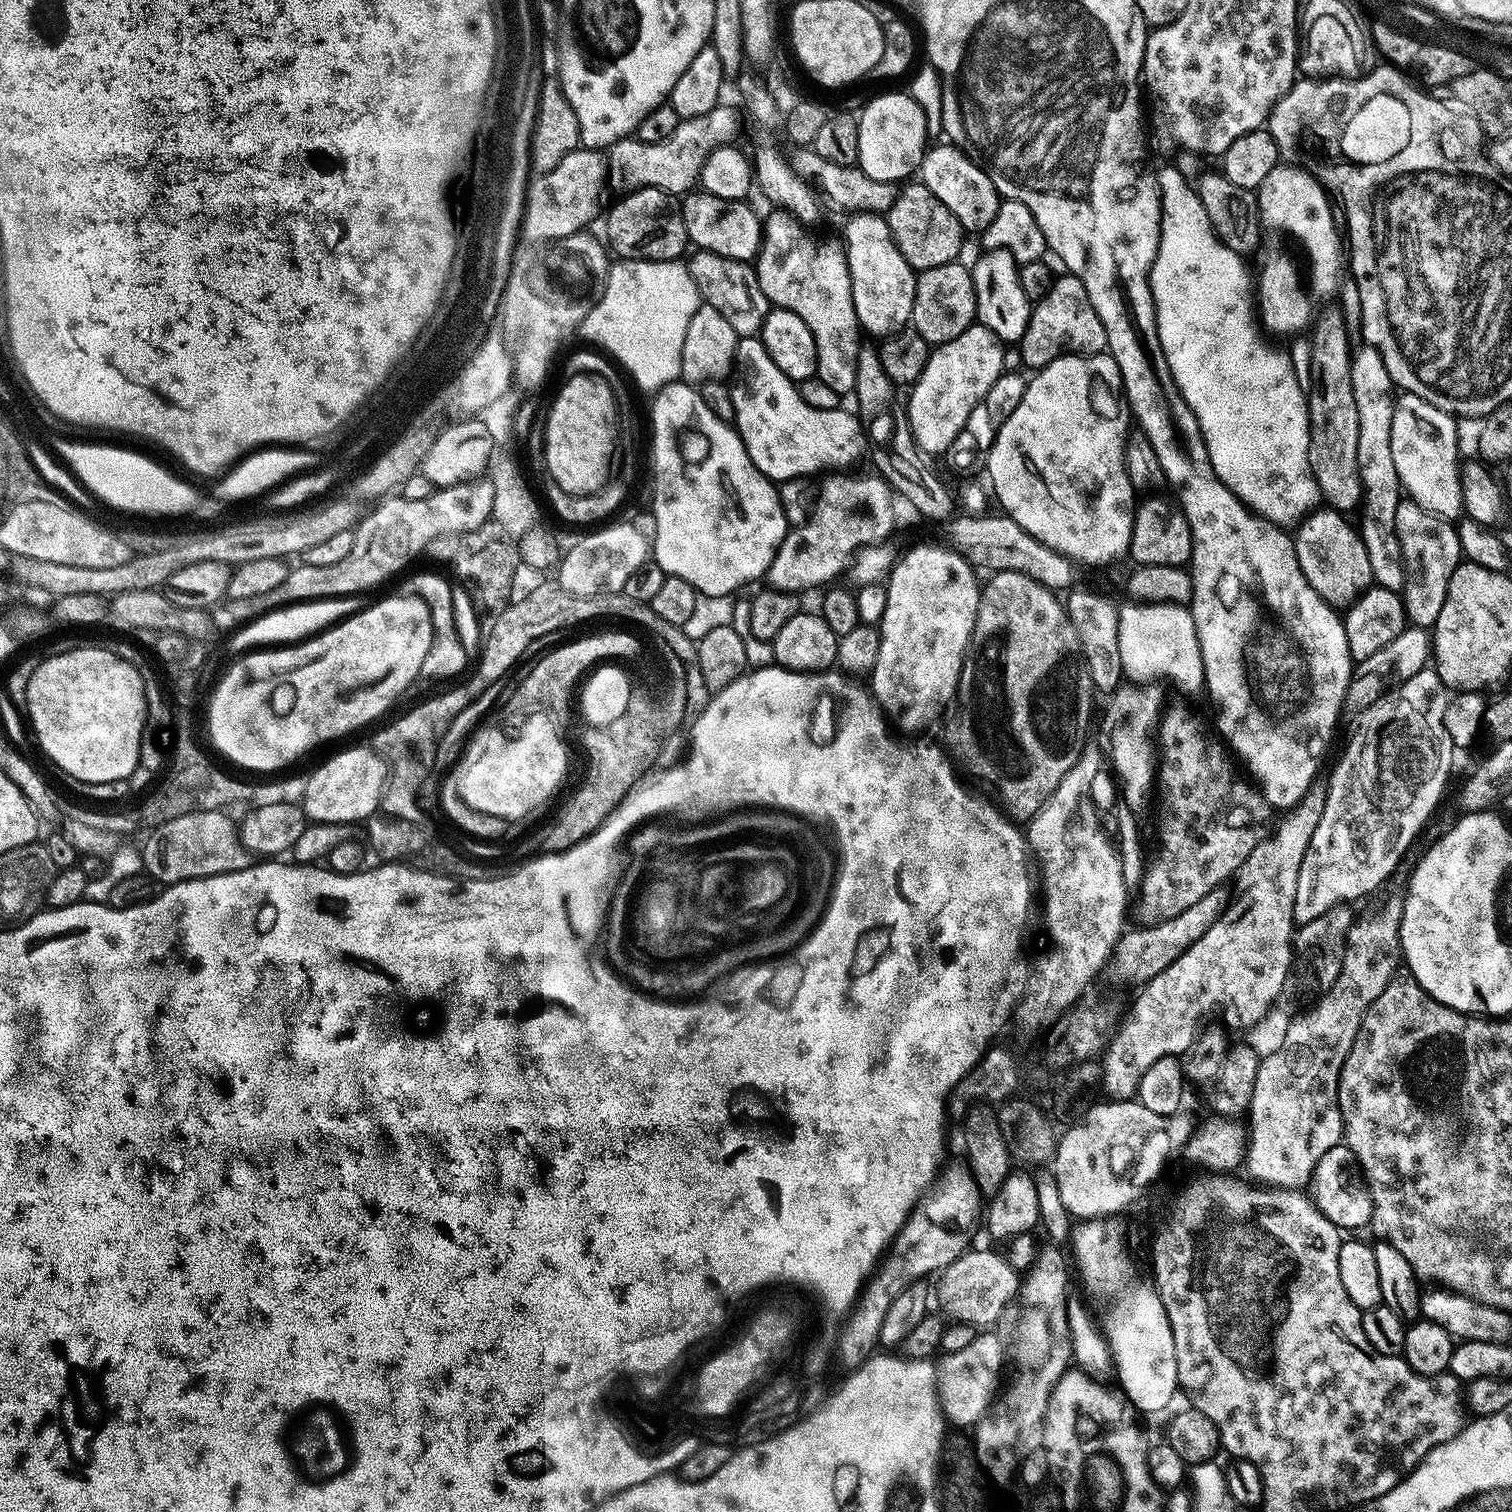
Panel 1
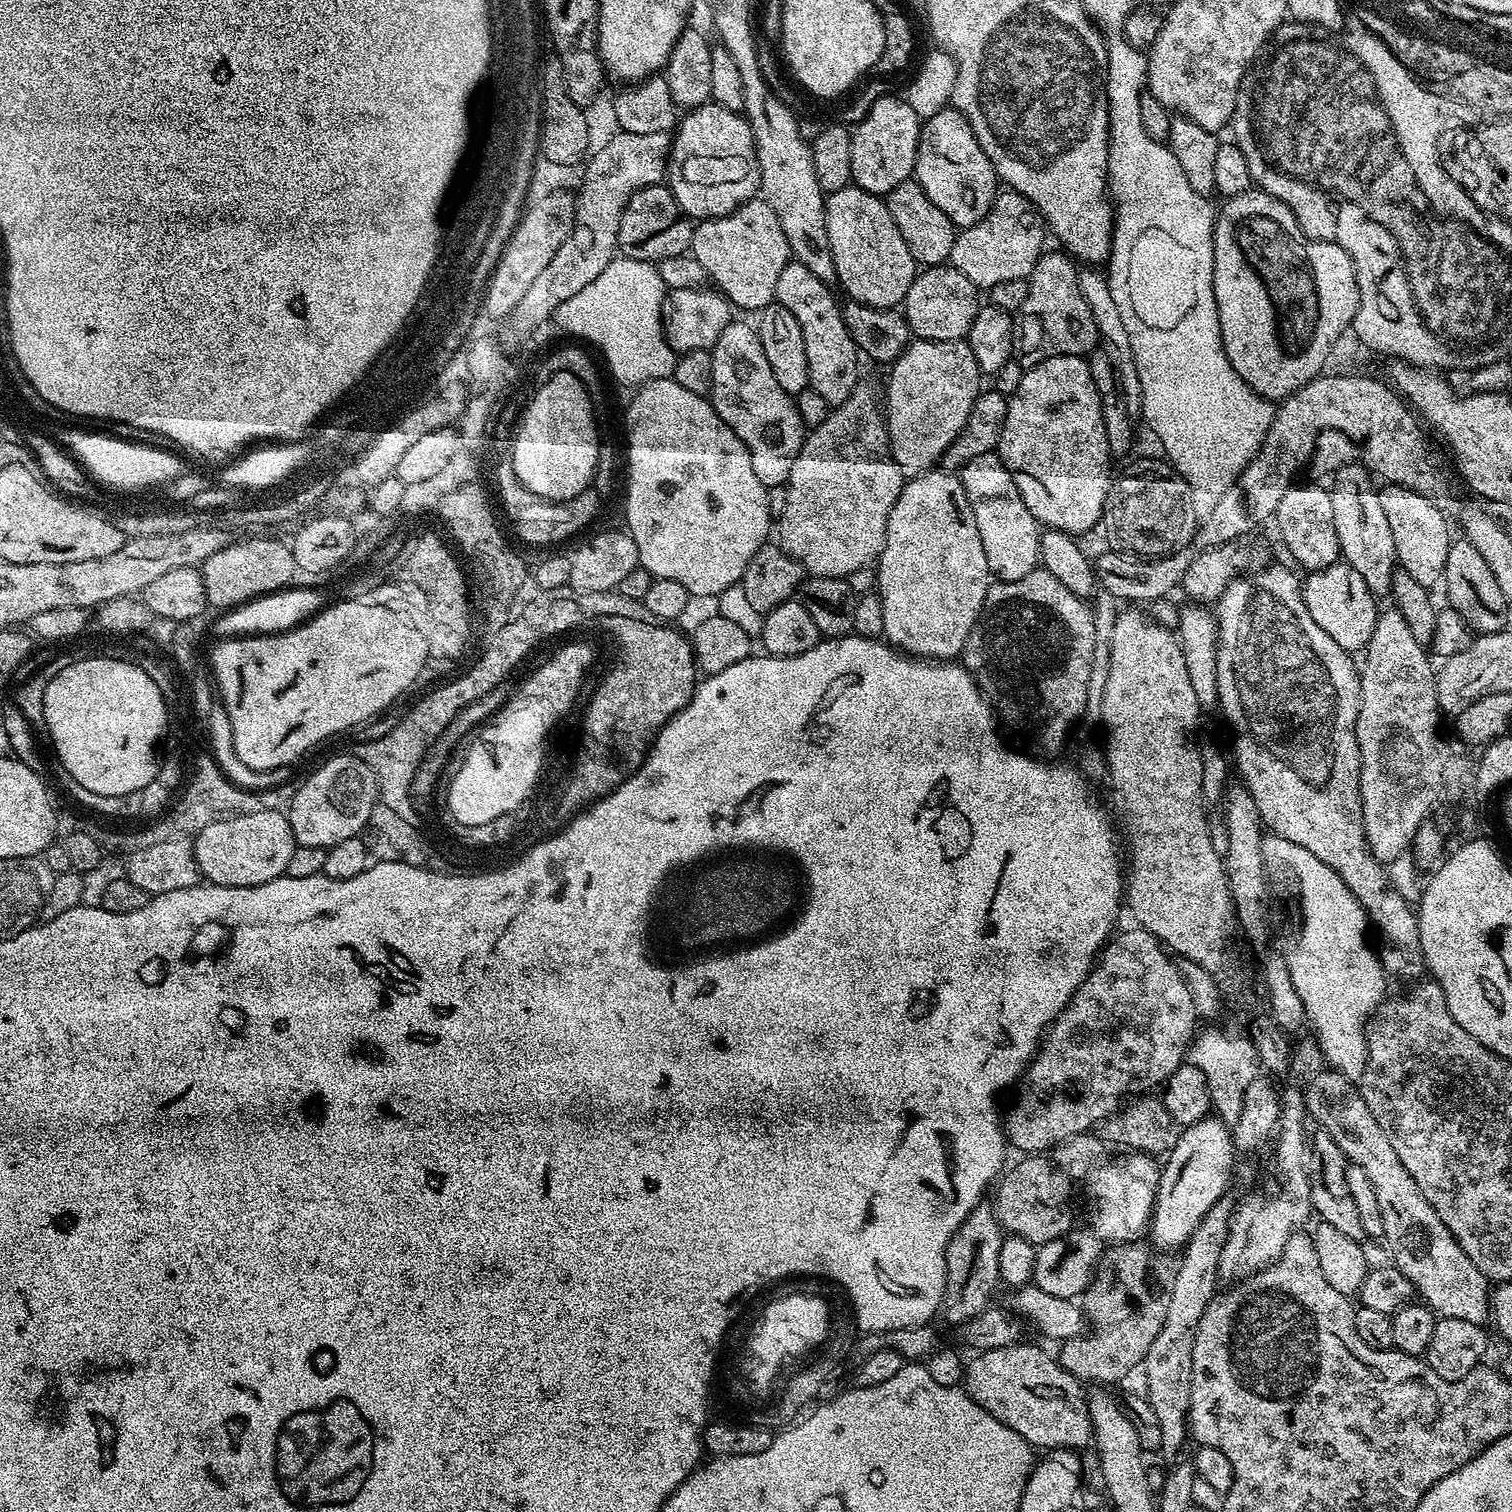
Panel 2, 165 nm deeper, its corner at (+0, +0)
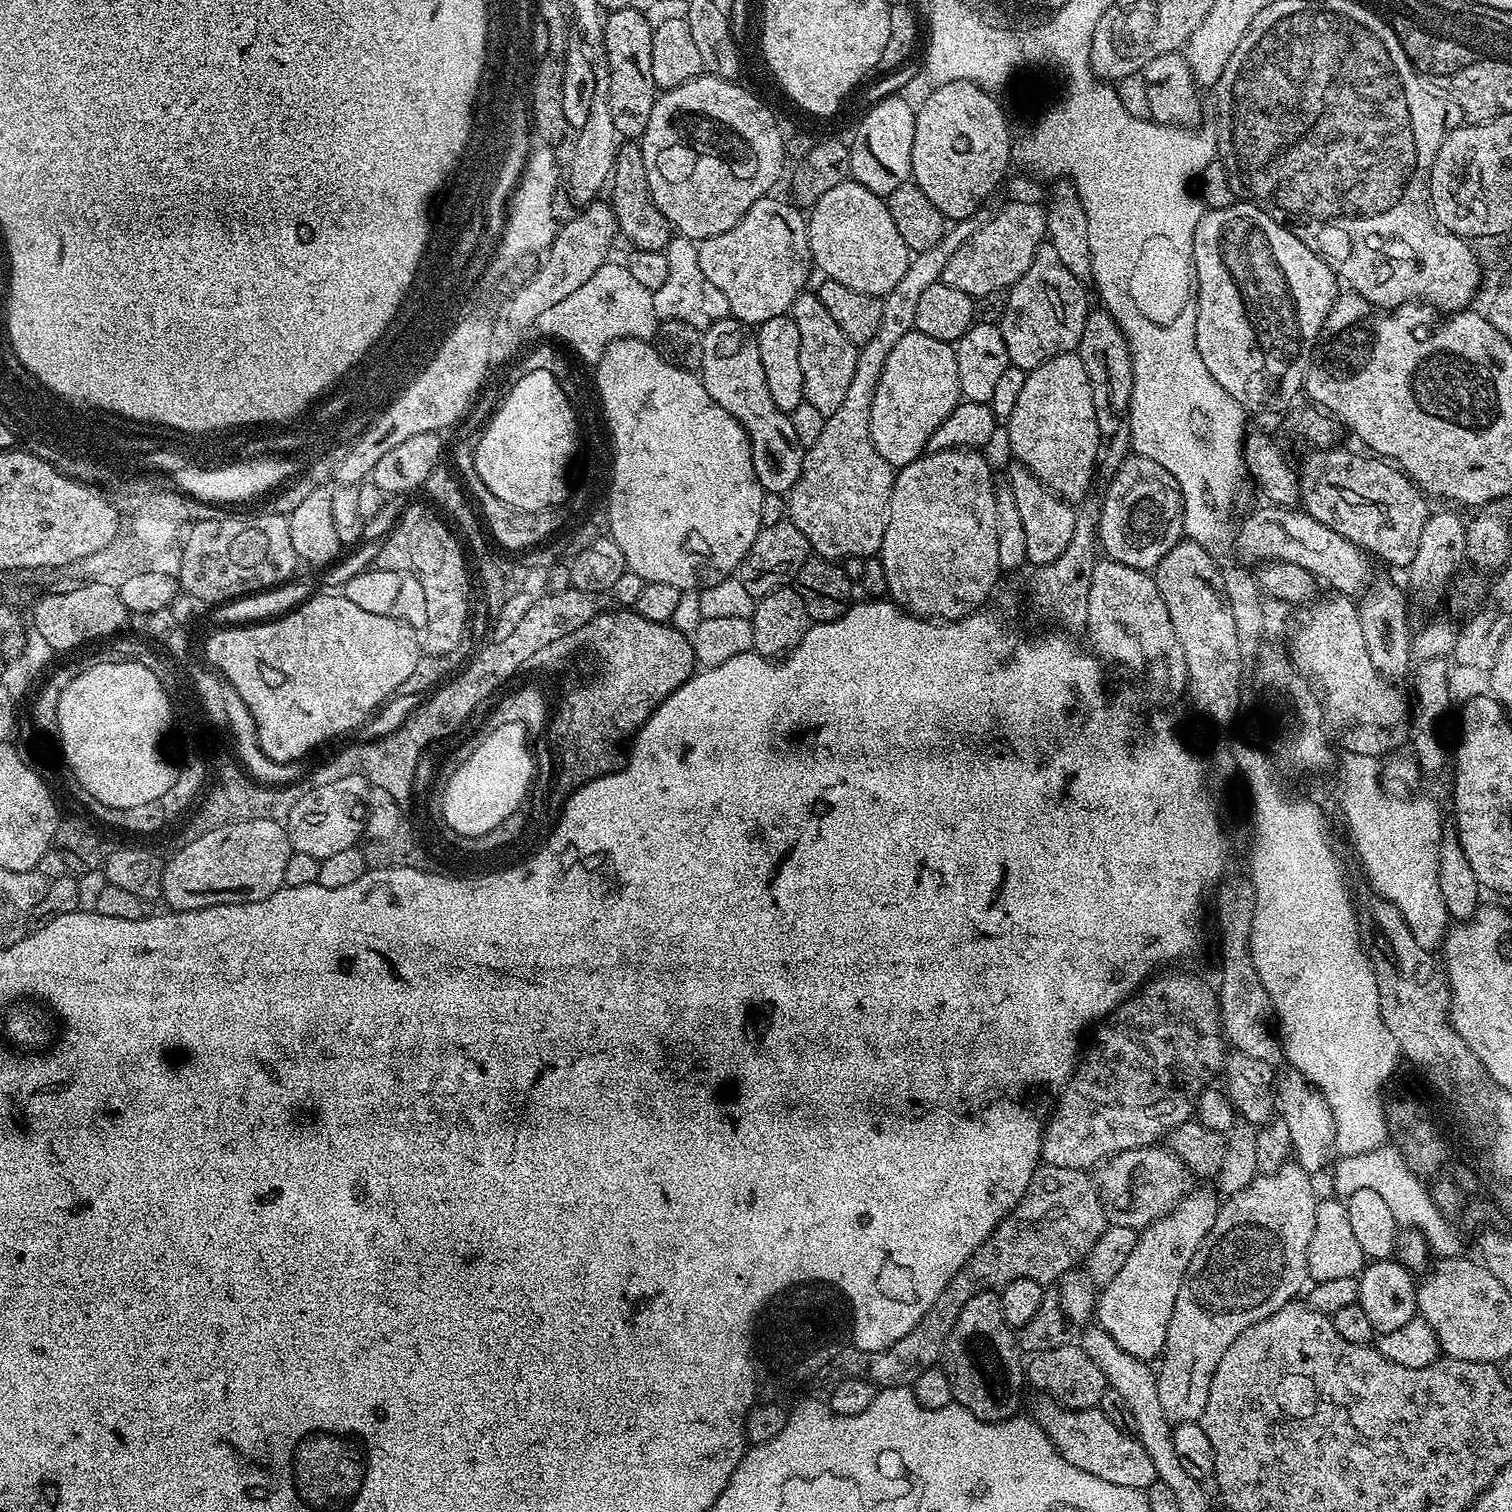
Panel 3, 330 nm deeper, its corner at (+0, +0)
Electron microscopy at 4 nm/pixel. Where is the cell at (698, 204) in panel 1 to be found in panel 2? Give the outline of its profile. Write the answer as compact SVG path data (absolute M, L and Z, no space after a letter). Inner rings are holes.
M762 198L747 200L725 216L699 221L692 230L690 254L702 262L702 270L706 270L708 280L737 309L763 310L773 303L778 274L782 274L790 262L782 222L778 222L778 214L774 214Z

